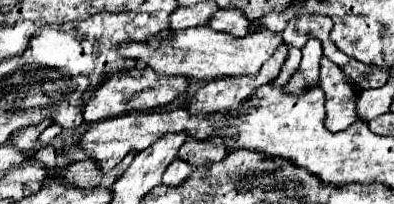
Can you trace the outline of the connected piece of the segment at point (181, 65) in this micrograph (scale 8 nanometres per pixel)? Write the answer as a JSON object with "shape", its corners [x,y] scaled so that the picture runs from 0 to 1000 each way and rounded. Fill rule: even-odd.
{"shape":[[[497,127],[482,147],[437,147],[431,196],[411,206],[401,235],[386,235],[371,206],[325,206],[299,235],[310,275],[355,294],[381,324],[401,363],[421,373],[472,373],[492,392],[548,392],[574,373],[645,373],[665,333],[665,314],[716,225],[721,196],[711,167],[685,147],[660,147],[645,167],[624,167],[619,186],[594,186],[569,157],[543,157],[528,127]]]}

